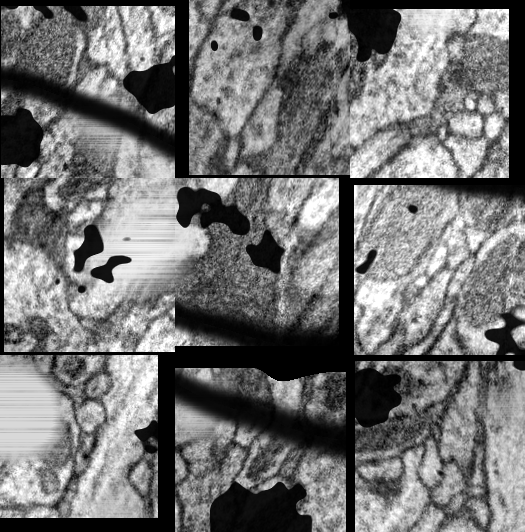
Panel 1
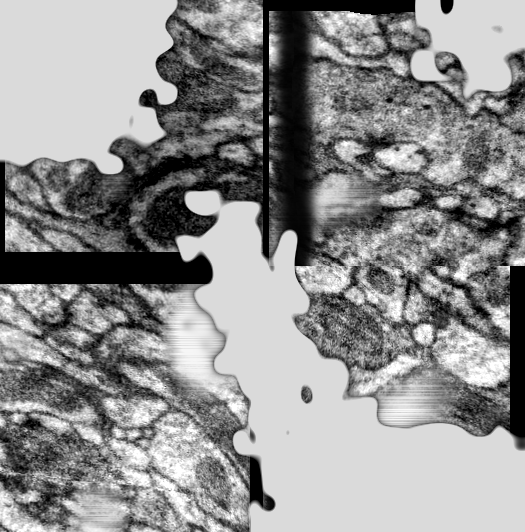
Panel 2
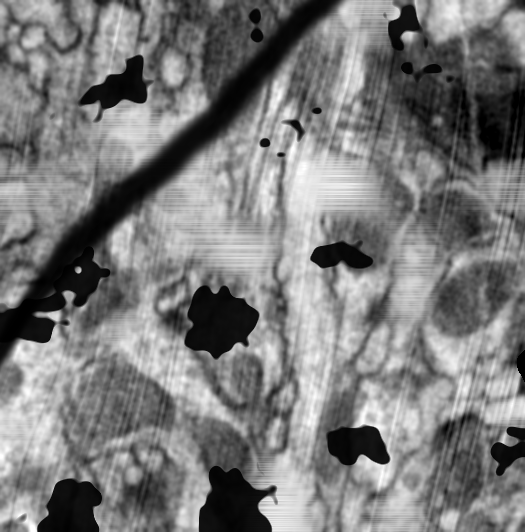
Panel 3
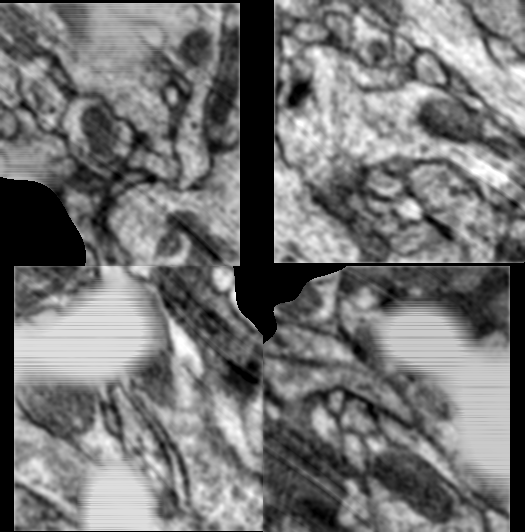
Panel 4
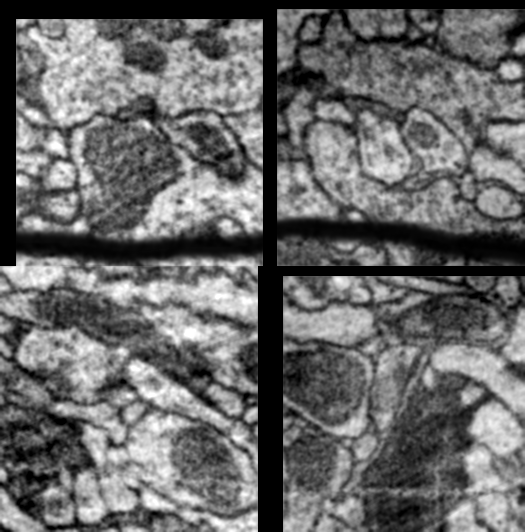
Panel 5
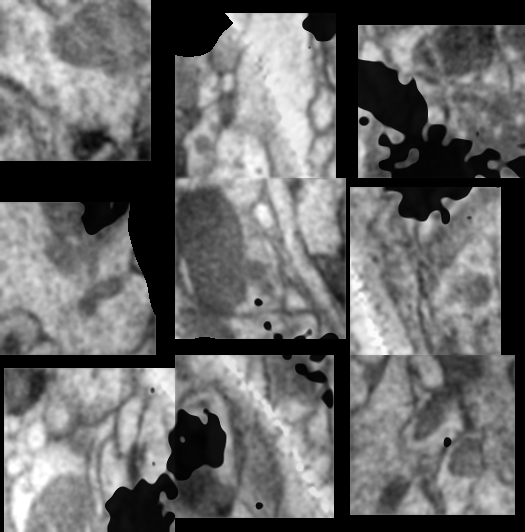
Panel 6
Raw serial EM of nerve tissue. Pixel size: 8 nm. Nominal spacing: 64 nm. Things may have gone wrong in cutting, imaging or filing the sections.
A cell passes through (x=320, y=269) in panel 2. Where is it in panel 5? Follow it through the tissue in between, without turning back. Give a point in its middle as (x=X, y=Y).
(x=367, y=256)

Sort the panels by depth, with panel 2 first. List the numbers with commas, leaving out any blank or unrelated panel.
2, 5, 3, 6, 1, 4

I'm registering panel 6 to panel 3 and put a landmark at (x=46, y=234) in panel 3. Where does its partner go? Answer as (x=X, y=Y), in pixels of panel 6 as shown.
(x=498, y=377)

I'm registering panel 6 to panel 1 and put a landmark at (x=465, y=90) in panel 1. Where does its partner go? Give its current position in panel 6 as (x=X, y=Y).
(x=111, y=5)

